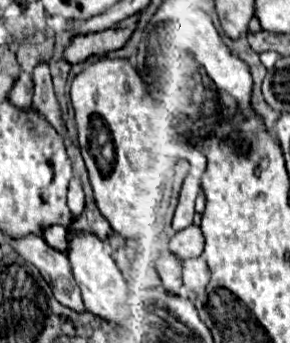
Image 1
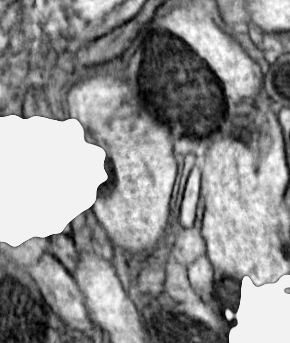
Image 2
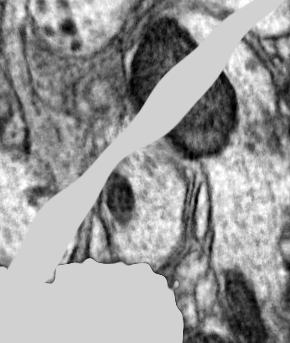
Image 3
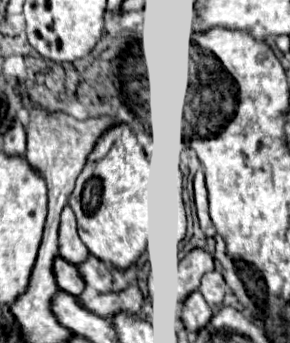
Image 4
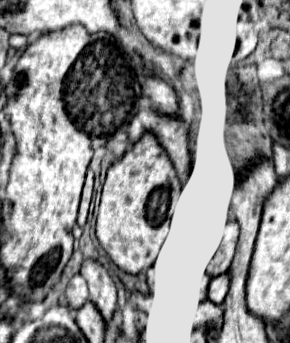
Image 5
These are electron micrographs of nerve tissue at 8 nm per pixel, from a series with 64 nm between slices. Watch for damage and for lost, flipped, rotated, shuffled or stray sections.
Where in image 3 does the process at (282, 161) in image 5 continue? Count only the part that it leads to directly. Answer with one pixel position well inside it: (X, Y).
(13, 132)

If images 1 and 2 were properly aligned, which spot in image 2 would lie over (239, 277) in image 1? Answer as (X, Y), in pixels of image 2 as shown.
(241, 268)

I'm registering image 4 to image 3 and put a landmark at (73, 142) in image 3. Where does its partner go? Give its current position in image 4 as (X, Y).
(73, 144)

